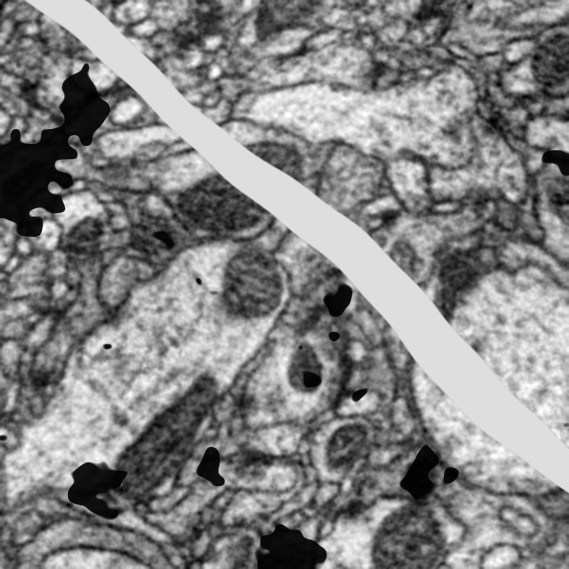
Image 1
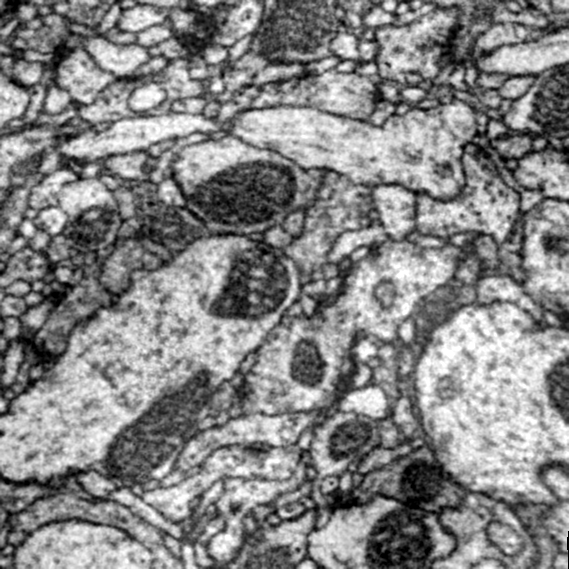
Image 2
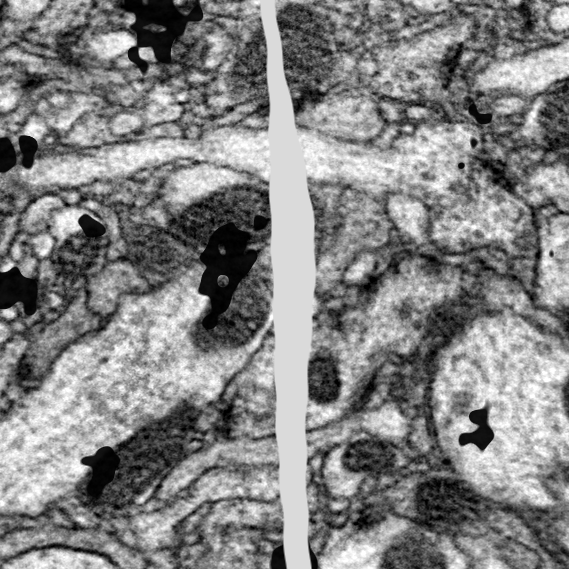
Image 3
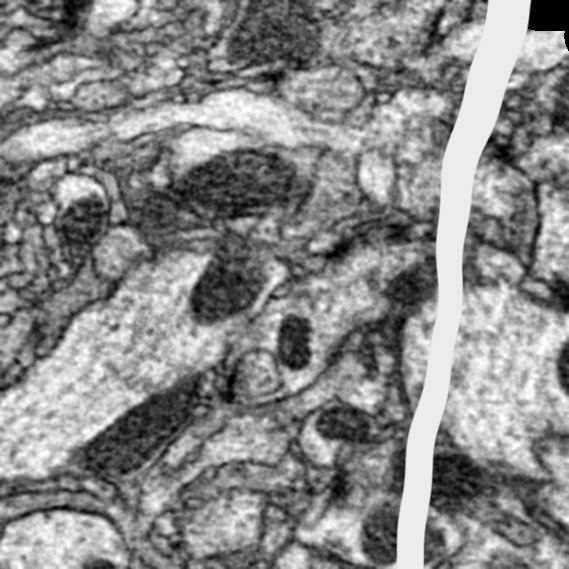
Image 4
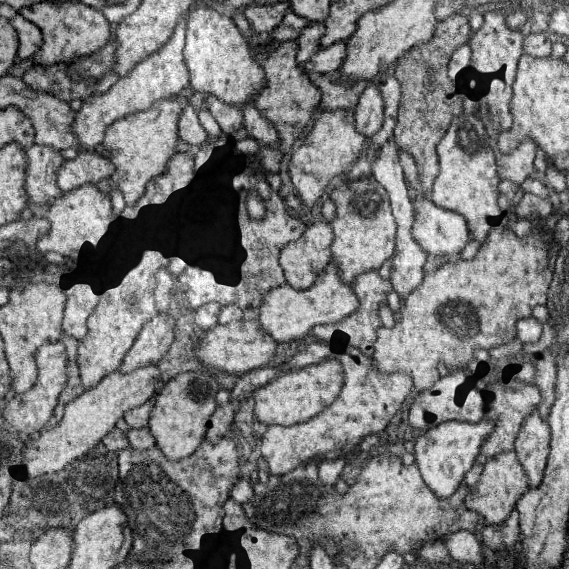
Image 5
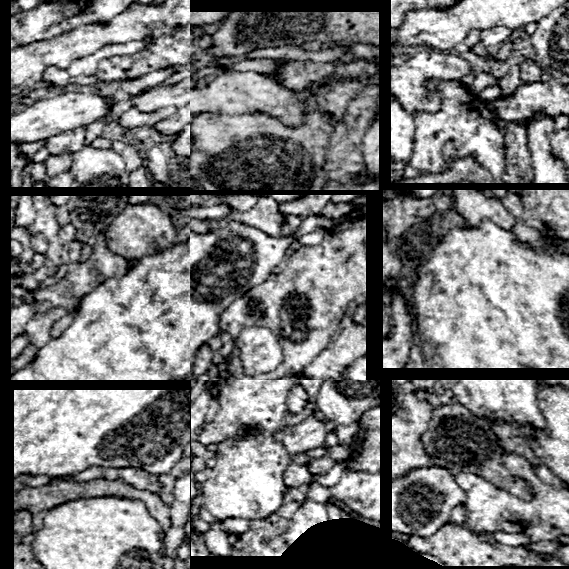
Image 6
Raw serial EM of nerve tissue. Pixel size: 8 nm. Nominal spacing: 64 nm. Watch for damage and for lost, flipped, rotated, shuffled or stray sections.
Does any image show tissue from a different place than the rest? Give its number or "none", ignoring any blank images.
5

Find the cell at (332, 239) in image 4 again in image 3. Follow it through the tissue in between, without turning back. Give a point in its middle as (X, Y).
(360, 273)

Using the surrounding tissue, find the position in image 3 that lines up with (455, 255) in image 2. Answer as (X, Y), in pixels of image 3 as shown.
(471, 271)

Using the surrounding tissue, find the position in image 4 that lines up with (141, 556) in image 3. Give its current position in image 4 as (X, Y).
(145, 519)

